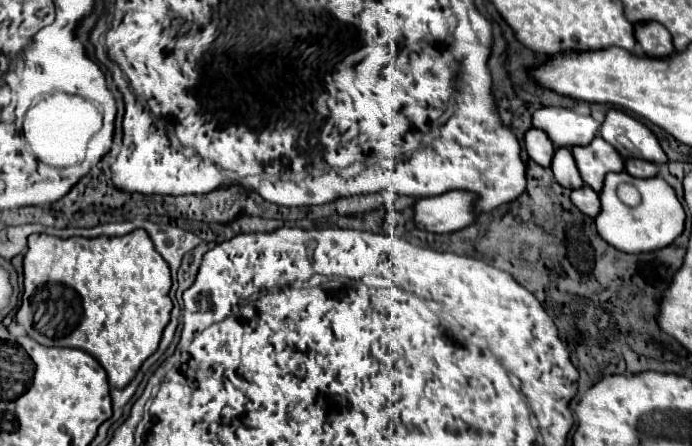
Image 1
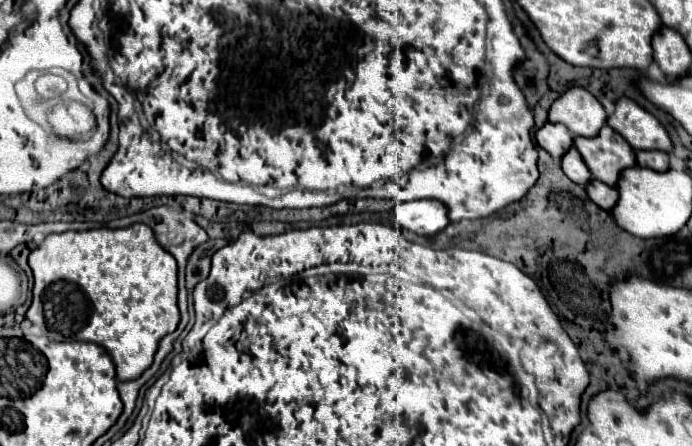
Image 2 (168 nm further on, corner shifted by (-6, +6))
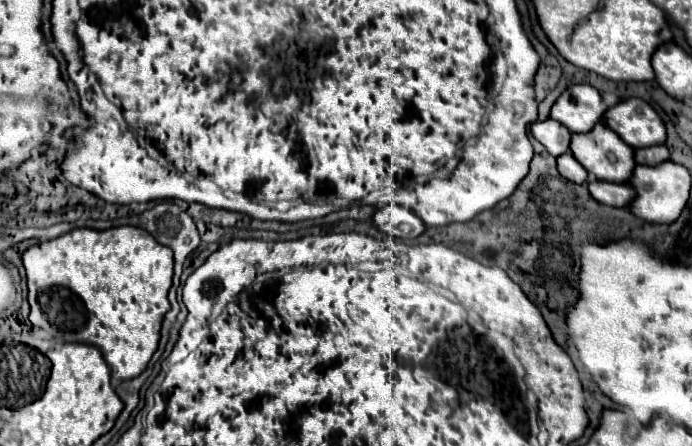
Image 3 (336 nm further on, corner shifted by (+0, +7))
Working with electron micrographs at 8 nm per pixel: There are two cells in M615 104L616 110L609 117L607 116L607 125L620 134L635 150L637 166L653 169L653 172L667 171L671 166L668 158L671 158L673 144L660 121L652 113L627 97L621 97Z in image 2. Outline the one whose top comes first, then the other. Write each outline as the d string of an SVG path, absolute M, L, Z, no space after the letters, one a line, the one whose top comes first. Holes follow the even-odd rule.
M621 97L615 104L616 110L607 116L607 125L620 134L632 149L672 154L672 140L652 113L627 97Z
M639 150L635 151L635 157L637 166L653 169L653 172L667 171L671 166L671 163L668 163L671 153L660 152L658 150Z

